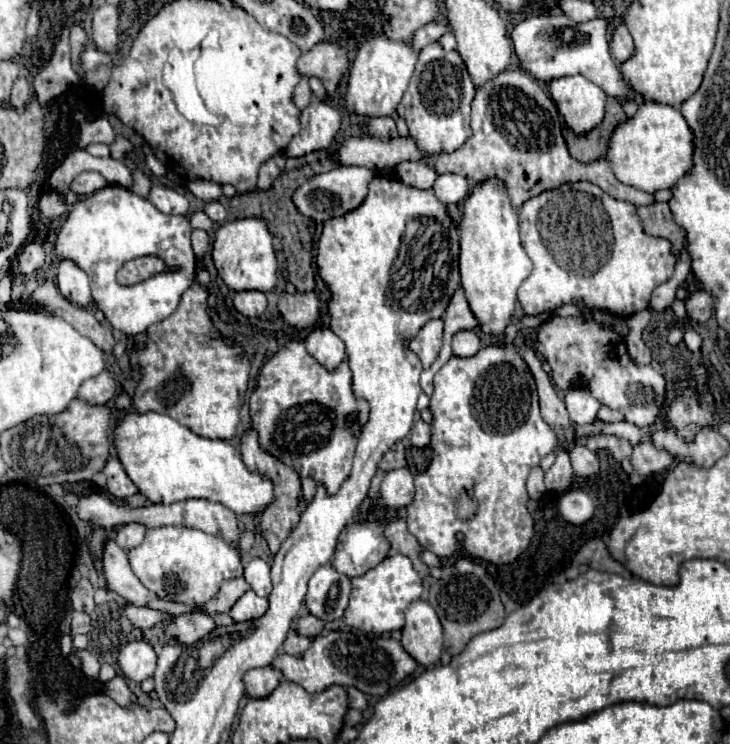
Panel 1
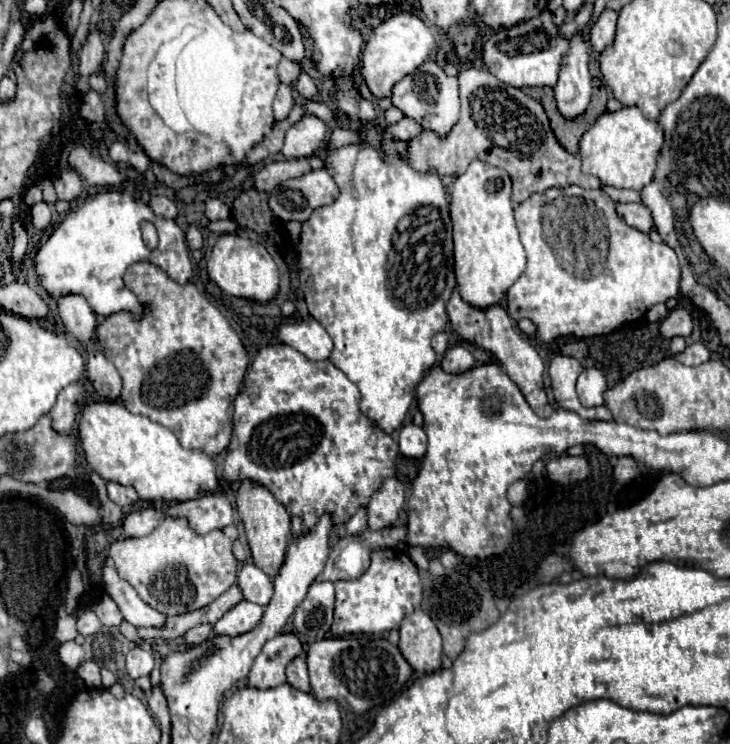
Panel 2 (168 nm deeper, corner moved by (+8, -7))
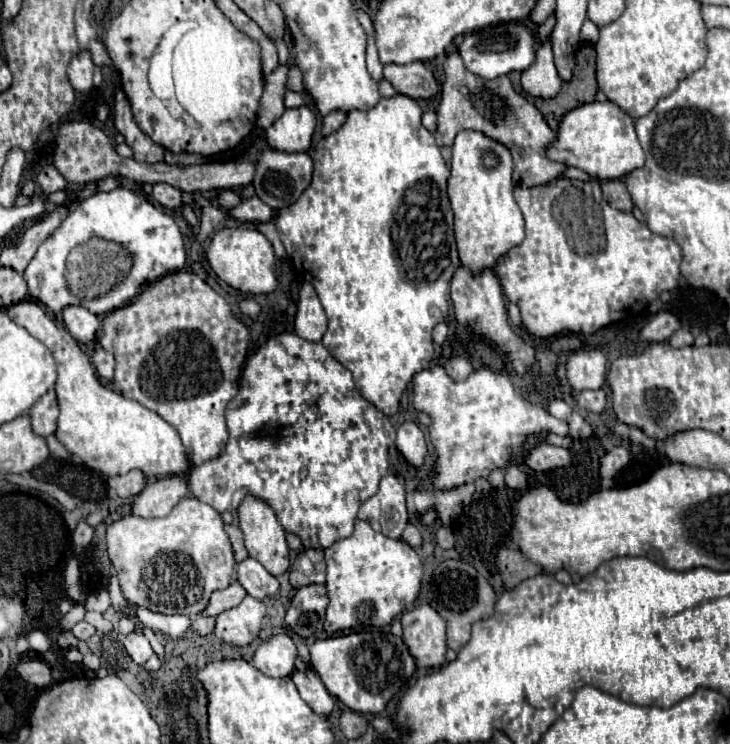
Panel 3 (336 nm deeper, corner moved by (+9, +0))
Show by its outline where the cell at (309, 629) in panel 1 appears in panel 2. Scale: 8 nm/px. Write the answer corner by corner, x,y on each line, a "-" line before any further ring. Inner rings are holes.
282,633
270,639
262,653
254,659
248,673
248,685
258,689
270,689
286,683
284,667
302,653
302,643
294,633

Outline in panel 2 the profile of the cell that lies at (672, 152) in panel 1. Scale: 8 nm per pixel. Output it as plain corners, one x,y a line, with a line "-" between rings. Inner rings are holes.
622,107
612,113
606,111
592,123
578,143
578,159
582,161
582,171
598,177
602,183
640,191
654,177
656,155
662,149
662,141
664,135
656,121
646,119
638,107

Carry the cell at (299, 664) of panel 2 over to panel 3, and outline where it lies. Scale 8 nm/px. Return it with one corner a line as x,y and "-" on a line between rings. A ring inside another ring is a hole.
299,666
297,670
293,670
291,680
295,682
301,698
317,712
323,716
329,716
333,710
333,696
325,690
323,682
319,680
319,676
315,674
313,668
309,666

